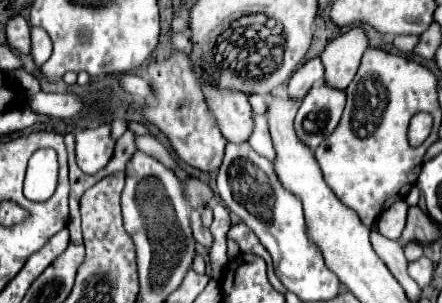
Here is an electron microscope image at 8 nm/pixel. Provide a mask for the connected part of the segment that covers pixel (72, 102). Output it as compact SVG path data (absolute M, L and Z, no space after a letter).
M40 91L30 99L30 107L34 113L48 119L72 119L76 113L82 111L84 101L70 93L54 95L54 93Z

